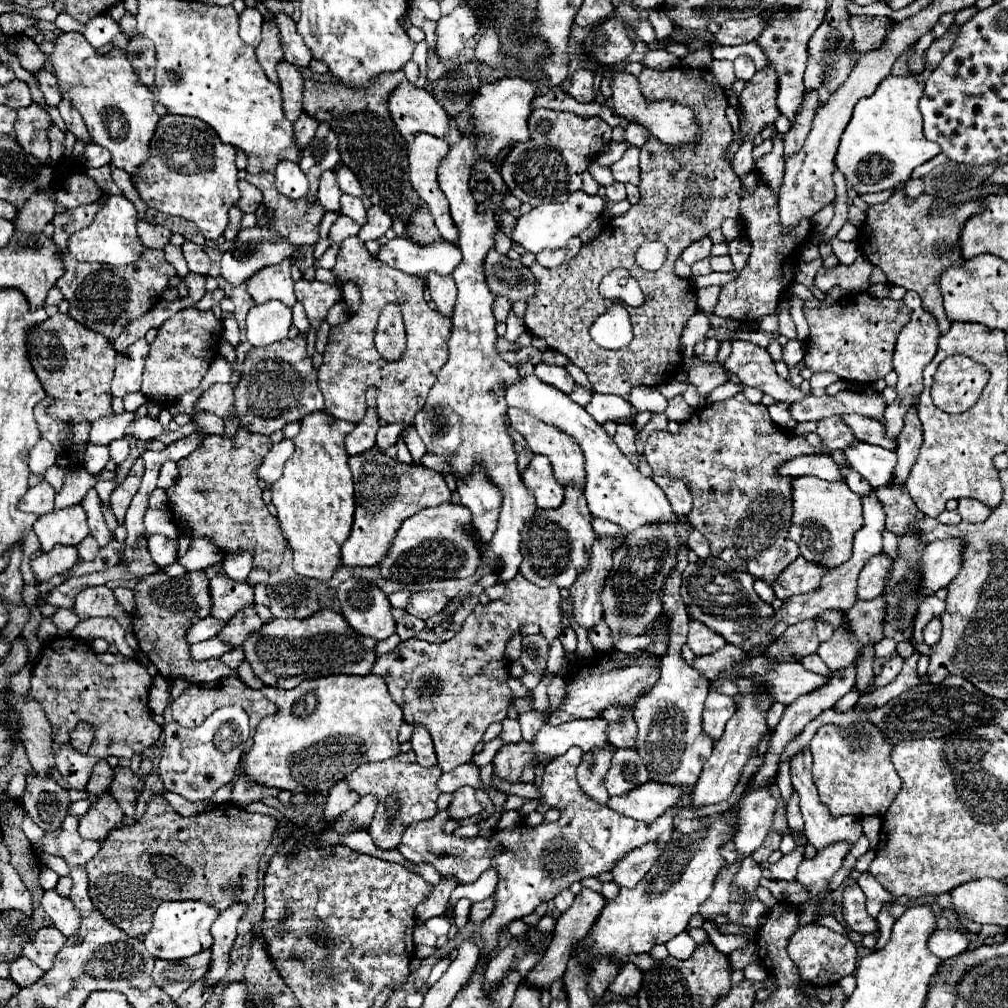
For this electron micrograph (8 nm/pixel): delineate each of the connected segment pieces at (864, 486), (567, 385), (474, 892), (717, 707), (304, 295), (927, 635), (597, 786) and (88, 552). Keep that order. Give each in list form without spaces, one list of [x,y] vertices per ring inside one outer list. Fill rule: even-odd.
[[[842,467],[842,473],[844,473],[844,477],[846,477],[846,483],[848,483],[850,491],[854,491],[856,495],[864,497],[864,495],[868,493],[868,489],[872,489],[852,467]]]
[[[538,363],[538,365],[534,365],[534,375],[538,375],[538,379],[542,379],[544,383],[558,387],[564,393],[570,393],[574,387],[574,379],[568,375],[568,371],[564,367],[558,367],[558,365]]]
[[[488,869],[486,873],[480,875],[478,881],[474,881],[474,883],[470,883],[470,885],[458,885],[458,887],[452,891],[447,905],[452,909],[452,907],[456,905],[456,901],[462,899],[462,897],[466,897],[466,899],[470,899],[470,901],[484,901],[484,899],[488,899],[488,897],[494,893],[496,883],[498,883],[498,873],[496,873],[496,869]]]
[[[710,691],[704,707],[704,731],[712,739],[720,739],[728,719],[734,715],[736,703],[732,697],[722,695],[718,691]]]
[[[300,279],[296,283],[296,297],[306,309],[310,327],[314,331],[318,331],[322,321],[326,319],[328,309],[342,299],[342,289],[336,285],[330,285],[330,283]]]
[[[934,617],[934,619],[926,625],[926,629],[924,629],[924,633],[922,633],[924,643],[926,643],[926,645],[934,645],[934,643],[938,643],[940,635],[942,635],[942,623],[940,623],[938,617]]]
[[[610,745],[610,751],[592,751],[590,755],[582,757],[582,763],[576,771],[578,783],[586,795],[596,799],[598,803],[607,803],[610,795],[605,788],[604,778],[610,769],[614,747]]]
[[[88,535],[80,545],[78,545],[78,557],[82,559],[82,561],[92,561],[94,557],[96,557],[96,553],[98,553],[98,543],[96,543],[96,539],[92,537],[92,535]]]

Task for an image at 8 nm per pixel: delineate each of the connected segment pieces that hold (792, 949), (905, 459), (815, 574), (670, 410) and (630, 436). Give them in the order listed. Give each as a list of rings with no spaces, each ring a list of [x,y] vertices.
[[[816,923],[804,925],[792,935],[788,953],[790,953],[790,959],[798,965],[800,977],[806,983],[812,983],[816,987],[840,983],[842,977],[852,975],[856,969],[856,945],[846,935],[834,933],[834,931],[820,927]]]
[[[912,407],[906,413],[904,427],[898,435],[898,449],[896,449],[898,463],[896,463],[896,471],[894,471],[896,485],[902,485],[906,481],[906,475],[910,475],[910,467],[914,465],[914,459],[918,459],[918,449],[920,449],[922,441],[924,439],[922,439],[922,425],[918,419],[918,411]]]
[[[798,557],[794,563],[790,563],[776,579],[776,583],[772,585],[774,593],[778,599],[788,599],[792,595],[800,595],[800,593],[810,593],[814,591],[814,587],[818,587],[822,575],[826,571],[814,567],[814,563],[806,563],[806,559]]]
[[[676,395],[676,397],[672,397],[672,399],[668,401],[668,407],[665,414],[669,420],[682,423],[682,421],[690,419],[690,415],[692,415],[692,407],[684,401],[682,395]]]
[[[618,425],[618,431],[614,435],[614,443],[618,445],[618,449],[634,463],[638,465],[638,453],[636,453],[636,445],[634,445],[634,429],[630,425]]]

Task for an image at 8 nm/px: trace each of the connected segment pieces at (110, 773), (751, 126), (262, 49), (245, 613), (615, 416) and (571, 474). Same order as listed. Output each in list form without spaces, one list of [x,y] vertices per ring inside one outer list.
[[[98,761],[94,765],[94,773],[90,777],[90,783],[86,785],[86,791],[94,797],[100,797],[100,795],[108,793],[112,777],[114,777],[114,769],[108,765],[108,761]]]
[[[766,65],[760,69],[754,79],[750,79],[740,93],[740,103],[742,103],[742,123],[740,123],[740,139],[730,145],[730,157],[734,157],[734,151],[738,149],[738,143],[746,135],[754,139],[768,123],[774,123],[780,115],[778,103],[778,75],[772,65]]]
[[[268,15],[264,19],[264,31],[262,31],[262,41],[256,47],[256,57],[268,75],[270,81],[278,83],[276,75],[276,63],[282,59],[282,47],[280,47],[280,35],[278,35],[278,25],[274,21],[274,15]]]
[[[248,605],[230,619],[230,625],[220,633],[220,637],[232,647],[240,647],[252,633],[258,633],[260,627],[262,627],[262,621],[254,605]]]
[[[592,393],[592,401],[584,409],[600,425],[604,425],[606,421],[618,421],[618,419],[626,419],[626,417],[636,419],[636,409],[628,401],[618,399],[616,395]]]
[[[510,407],[510,409],[506,411],[506,415],[508,415],[508,419],[510,419],[510,425],[512,425],[518,433],[524,435],[524,439],[528,441],[532,453],[536,453],[536,455],[546,455],[546,457],[550,459],[550,463],[552,463],[552,467],[554,467],[554,471],[556,471],[556,479],[558,479],[560,483],[564,483],[564,485],[572,485],[572,483],[574,483],[578,489],[582,489],[582,479],[584,479],[584,475],[586,475],[586,473],[584,473],[584,463],[582,463],[582,449],[578,447],[578,443],[576,443],[576,439],[574,439],[572,435],[560,431],[558,427],[550,427],[548,423],[544,423],[544,421],[532,417],[530,413],[526,413],[526,411],[522,411],[522,409],[516,409],[516,407]]]

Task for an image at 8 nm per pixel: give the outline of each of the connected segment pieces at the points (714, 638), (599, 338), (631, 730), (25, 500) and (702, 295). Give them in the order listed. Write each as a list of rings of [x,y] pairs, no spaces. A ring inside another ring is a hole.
[[[692,621],[692,623],[690,623],[688,647],[690,647],[696,655],[714,653],[714,651],[722,649],[724,645],[726,645],[726,641],[722,639],[722,635],[718,635],[718,633],[712,631],[710,627],[706,627],[704,623],[698,623],[698,621]]]
[[[614,303],[592,323],[592,339],[604,349],[618,349],[632,341],[630,315],[622,303]]]
[[[604,711],[602,719],[610,719],[610,743],[620,749],[620,747],[634,747],[636,745],[636,733],[638,727],[634,723],[632,711]]]
[[[40,481],[38,485],[30,487],[28,493],[20,499],[18,509],[26,513],[36,513],[36,515],[50,513],[54,509],[54,495],[56,491],[46,481]]]
[[[708,285],[708,287],[702,287],[702,289],[696,289],[698,309],[700,311],[712,311],[714,303],[718,301],[720,289],[722,289],[722,285]]]

